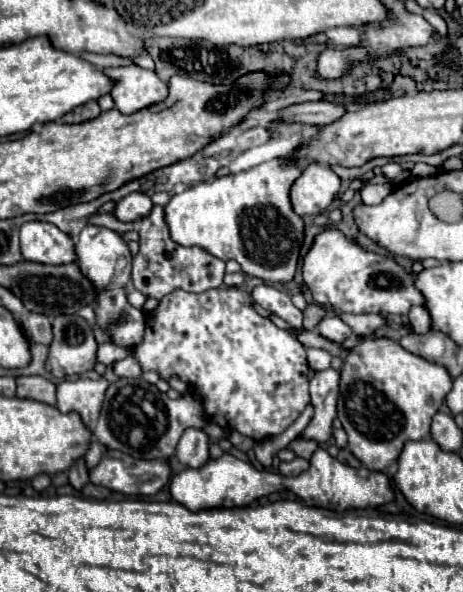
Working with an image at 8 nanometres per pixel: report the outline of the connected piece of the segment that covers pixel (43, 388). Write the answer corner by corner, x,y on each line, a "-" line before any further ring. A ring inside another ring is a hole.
17,377
17,397
55,405
55,385
45,377

